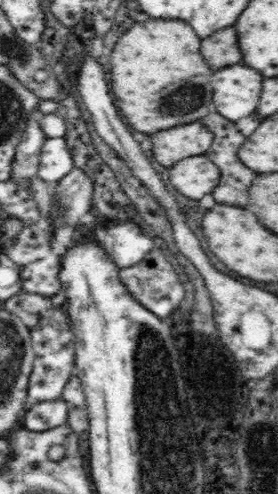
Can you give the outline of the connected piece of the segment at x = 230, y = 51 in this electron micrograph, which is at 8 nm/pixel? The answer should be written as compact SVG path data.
M235 27L221 29L201 43L201 53L211 67L227 67L241 61L241 49L237 45Z

